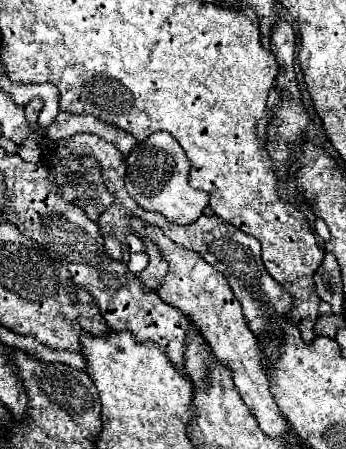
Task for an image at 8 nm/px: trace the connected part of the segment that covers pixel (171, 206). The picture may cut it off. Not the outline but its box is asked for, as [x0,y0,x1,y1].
[125,132,209,224]

